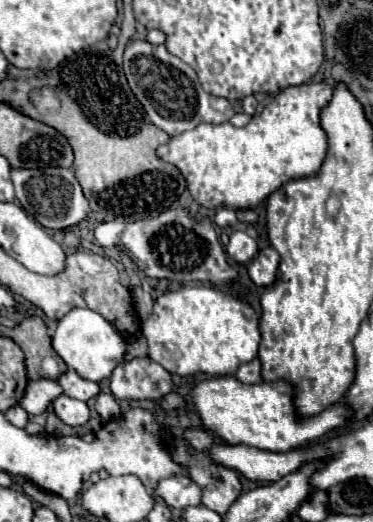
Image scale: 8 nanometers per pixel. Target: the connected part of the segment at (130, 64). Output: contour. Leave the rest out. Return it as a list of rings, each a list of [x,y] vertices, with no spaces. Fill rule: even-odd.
[[[131,40],[123,54],[123,70],[129,82],[129,88],[143,104],[145,112],[149,114],[151,122],[165,130],[169,136],[177,136],[185,130],[193,130],[195,126],[207,124],[223,124],[229,122],[235,114],[231,104],[225,98],[217,98],[207,94],[197,78],[197,72],[171,54],[169,60],[159,62],[155,56],[155,46],[147,40]],[[163,70],[163,72],[161,72]]]

